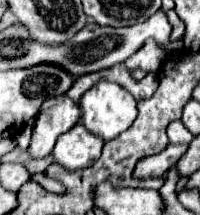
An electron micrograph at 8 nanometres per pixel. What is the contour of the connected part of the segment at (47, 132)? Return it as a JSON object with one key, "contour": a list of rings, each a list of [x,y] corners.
{"contour":[[[66,94],[48,98],[34,120],[32,128],[32,142],[28,146],[28,152],[32,158],[44,158],[52,154],[52,148],[60,134],[74,128],[82,118],[80,104],[70,100]]]}

